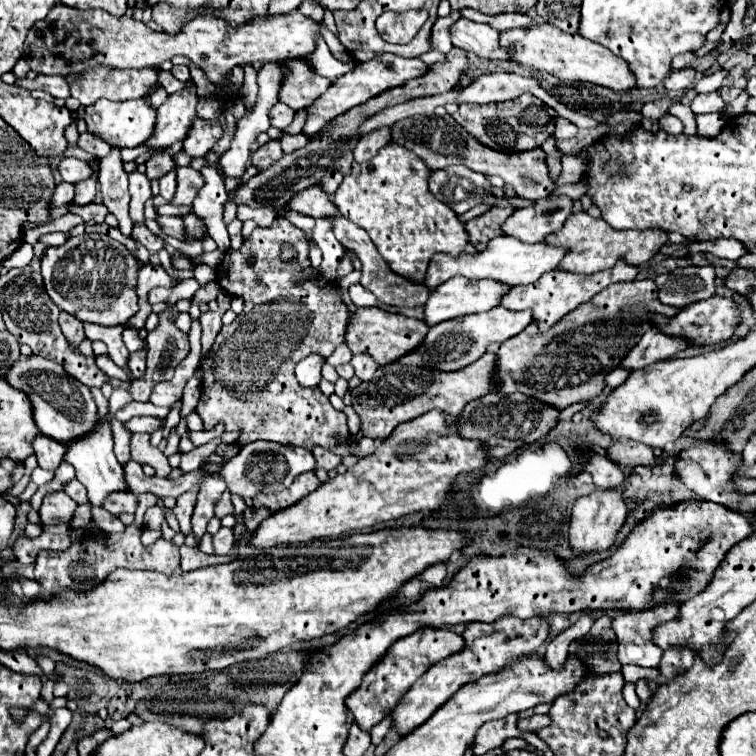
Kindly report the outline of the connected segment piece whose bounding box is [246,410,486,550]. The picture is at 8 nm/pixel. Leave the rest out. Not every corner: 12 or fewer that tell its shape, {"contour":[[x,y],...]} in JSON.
{"contour":[[438,410],[270,514],[270,550],[446,504],[486,464]]}

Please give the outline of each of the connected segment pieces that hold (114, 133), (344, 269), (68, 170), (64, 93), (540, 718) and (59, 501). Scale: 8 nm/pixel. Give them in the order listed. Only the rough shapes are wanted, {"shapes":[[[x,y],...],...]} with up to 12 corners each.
{"shapes":[[[146,100],[96,102],[88,132],[110,146],[150,138],[156,110]],[[344,250],[344,258],[338,266],[340,278],[354,270],[352,266],[352,250]],[[62,158],[58,168],[64,182],[76,184],[90,176],[84,160]],[[64,76],[20,78],[18,86],[44,90],[54,98],[68,98],[70,84]],[[546,714],[518,720],[520,732],[538,732],[548,724]],[[66,492],[44,496],[38,514],[42,524],[72,518],[78,504]]]}

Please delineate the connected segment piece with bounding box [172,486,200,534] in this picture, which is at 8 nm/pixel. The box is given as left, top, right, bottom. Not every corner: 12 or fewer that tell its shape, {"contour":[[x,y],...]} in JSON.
{"contour":[[193,486],[178,498],[172,509],[180,532],[192,530],[191,516],[200,486]]}

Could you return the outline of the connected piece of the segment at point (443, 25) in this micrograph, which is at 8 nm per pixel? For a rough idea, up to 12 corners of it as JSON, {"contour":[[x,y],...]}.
{"contour":[[456,10],[438,18],[432,26],[430,44],[438,52],[453,47],[448,30],[456,18]]}

